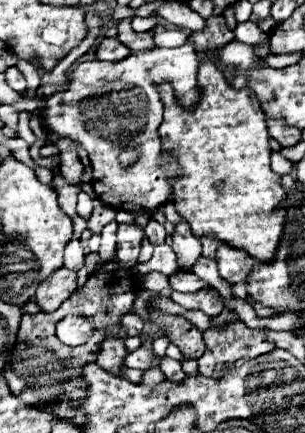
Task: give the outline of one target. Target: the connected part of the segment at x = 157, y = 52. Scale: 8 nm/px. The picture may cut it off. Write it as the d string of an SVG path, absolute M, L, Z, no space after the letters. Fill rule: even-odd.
M191 44L131 52L125 60L117 62L81 62L69 74L67 90L59 90L44 99L47 106L41 110L41 120L45 130L51 134L69 136L89 152L89 160L95 170L93 190L105 204L141 206L115 208L139 212L155 210L171 198L171 186L167 182L165 170L161 168L161 138L157 134L163 114L163 102L153 90L153 84L171 82L175 88L175 96L185 106L193 106L199 98L197 64L199 60ZM127 150L137 150L139 156L131 166L125 168L119 164L119 154Z

